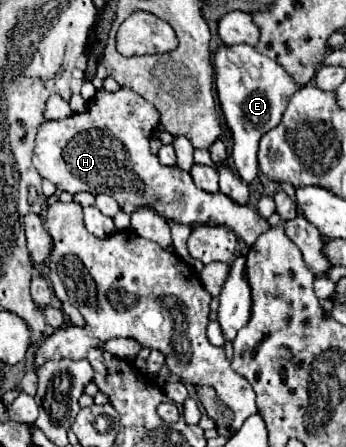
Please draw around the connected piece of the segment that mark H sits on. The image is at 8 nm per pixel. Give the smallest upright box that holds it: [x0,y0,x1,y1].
[34,87,268,247]

